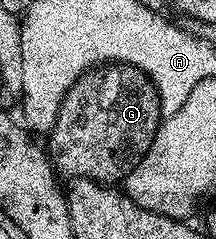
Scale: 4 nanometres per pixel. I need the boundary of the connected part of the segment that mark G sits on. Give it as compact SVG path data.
M104 63L82 73L69 87L59 107L59 114L50 133L46 134L45 152L60 178L84 177L100 183L123 183L137 167L137 163L149 151L161 124L159 93L151 78L132 65Z

